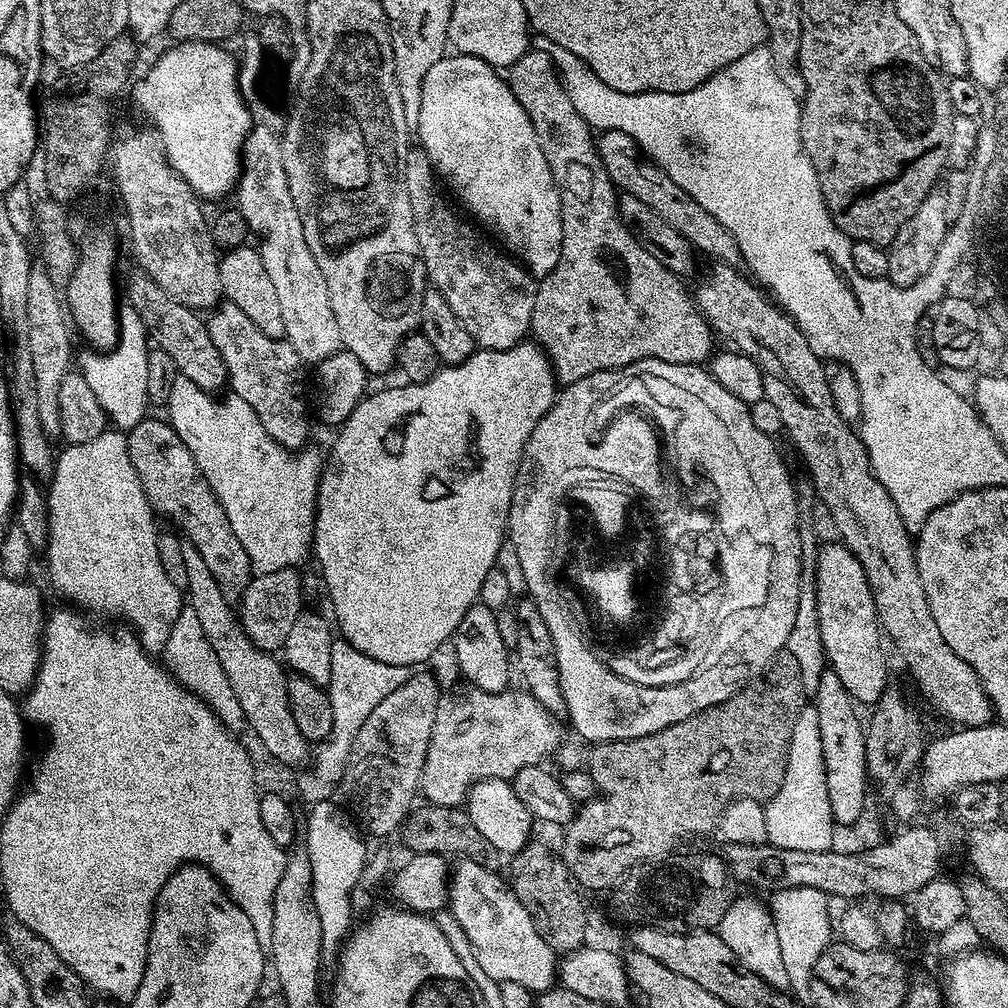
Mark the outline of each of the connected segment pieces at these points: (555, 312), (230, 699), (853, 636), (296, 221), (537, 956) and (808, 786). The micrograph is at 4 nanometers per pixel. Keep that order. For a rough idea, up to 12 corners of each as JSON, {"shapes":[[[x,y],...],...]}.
{"shapes":[[[550,54],[506,79],[560,189],[530,329],[561,385],[704,364],[685,281],[622,222]],[[181,607],[162,660],[229,732],[242,702],[193,608]],[[844,543],[816,566],[827,667],[857,705],[890,687],[864,567]],[[273,125],[248,133],[235,196],[305,365],[341,351]],[[461,859],[447,907],[494,981],[532,994],[558,954],[499,871]],[[818,710],[790,734],[786,778],[764,804],[777,848],[827,852],[834,821]]]}

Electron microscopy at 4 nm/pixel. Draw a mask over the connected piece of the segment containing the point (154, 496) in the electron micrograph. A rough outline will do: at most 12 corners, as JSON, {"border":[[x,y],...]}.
{"border":[[167,419],[127,429],[153,513],[194,542],[218,590],[254,569],[194,454]]}

